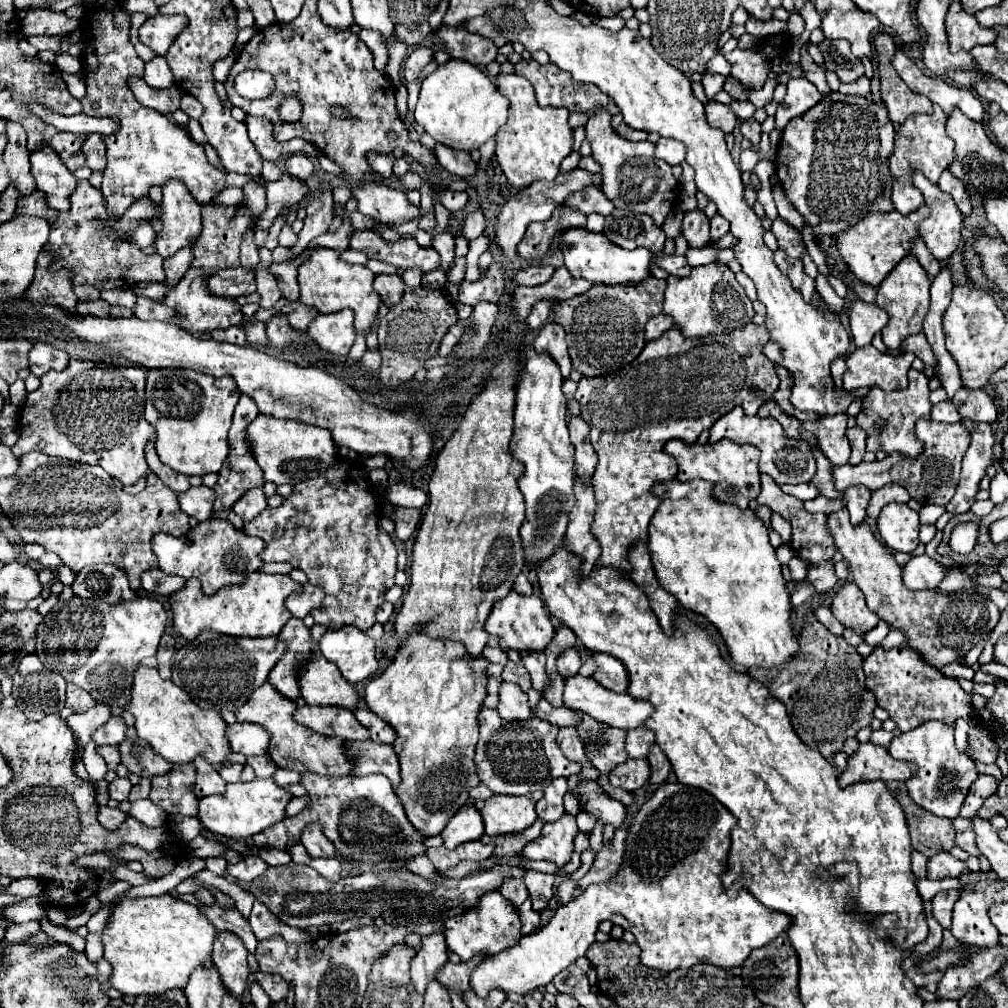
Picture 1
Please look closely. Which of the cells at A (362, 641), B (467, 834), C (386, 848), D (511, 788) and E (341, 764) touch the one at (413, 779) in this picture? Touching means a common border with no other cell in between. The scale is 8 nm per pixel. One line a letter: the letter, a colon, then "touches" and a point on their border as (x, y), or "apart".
A: touches (371, 678)
B: touches (451, 815)
C: touches (406, 816)
D: touches (476, 744)
E: apart

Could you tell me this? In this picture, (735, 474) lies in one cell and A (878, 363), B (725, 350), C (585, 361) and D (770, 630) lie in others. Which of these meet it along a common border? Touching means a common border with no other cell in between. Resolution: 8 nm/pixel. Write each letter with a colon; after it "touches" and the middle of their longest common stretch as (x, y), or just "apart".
A: apart
B: touches (671, 455)
C: apart
D: touches (713, 491)

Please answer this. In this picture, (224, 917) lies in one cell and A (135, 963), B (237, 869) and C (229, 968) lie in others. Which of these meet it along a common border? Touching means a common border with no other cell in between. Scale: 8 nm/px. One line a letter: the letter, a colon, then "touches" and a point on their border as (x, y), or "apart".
A: touches (207, 919)
B: apart
C: touches (237, 936)

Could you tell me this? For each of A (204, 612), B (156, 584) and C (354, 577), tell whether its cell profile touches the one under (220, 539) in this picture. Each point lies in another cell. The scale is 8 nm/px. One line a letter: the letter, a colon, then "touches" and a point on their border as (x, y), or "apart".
A: touches (223, 587)
B: touches (170, 574)
C: touches (260, 539)

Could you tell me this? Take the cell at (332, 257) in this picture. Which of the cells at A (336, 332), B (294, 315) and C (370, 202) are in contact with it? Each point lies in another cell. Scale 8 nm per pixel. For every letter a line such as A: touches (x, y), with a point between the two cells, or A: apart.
A: touches (343, 309)
B: touches (309, 306)
C: apart

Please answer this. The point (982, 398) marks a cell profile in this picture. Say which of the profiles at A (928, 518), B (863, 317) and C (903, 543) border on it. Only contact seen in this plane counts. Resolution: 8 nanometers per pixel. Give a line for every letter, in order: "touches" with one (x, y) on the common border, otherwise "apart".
A: apart
B: apart
C: apart

